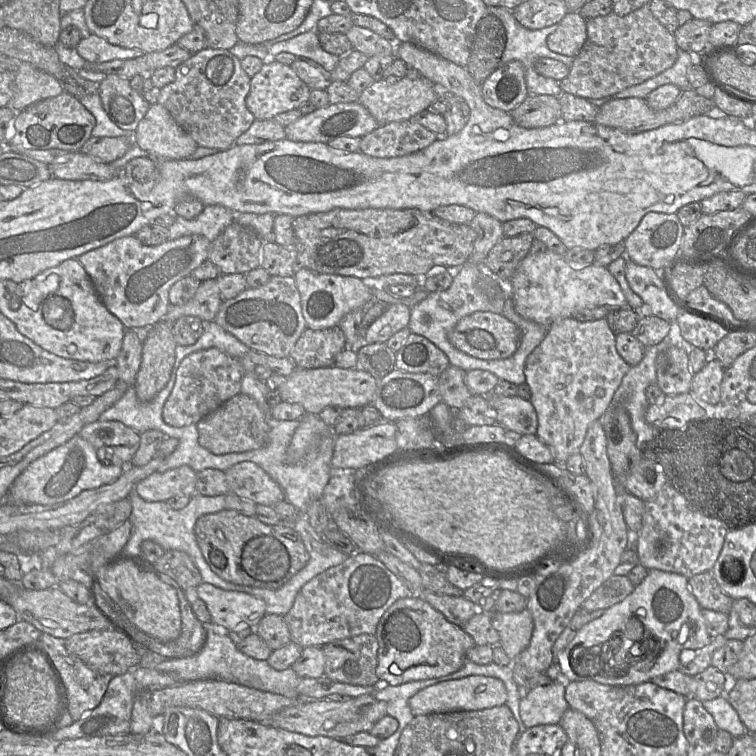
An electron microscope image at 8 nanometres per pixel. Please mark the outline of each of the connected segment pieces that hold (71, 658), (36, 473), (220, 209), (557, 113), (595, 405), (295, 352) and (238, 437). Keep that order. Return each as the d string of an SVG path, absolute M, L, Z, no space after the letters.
M42 633L39 637L38 643L49 654L61 674L67 691L67 712L75 722L85 713L89 713L100 704L113 676L110 674L99 673L91 669L80 659L68 652L65 646L65 639Z
M76 435L66 443L58 446L30 463L28 467L14 480L7 496L5 497L5 502L52 505L70 500L84 490L94 489L105 484L112 483L120 477L123 470L126 468L126 465L124 465L117 457L112 455L110 456L112 458L112 463L103 463L97 455L96 448L80 435Z
M206 205L194 219L177 216L175 222L168 228L169 239L177 239L186 235L202 235L210 242L235 221L232 210L222 205Z
M528 95L510 114L526 129L548 127L562 120L558 97L551 95Z
M568 317L548 326L543 341L528 355L524 373L531 389L530 402L537 412L536 435L551 449L556 464L564 465L570 455L579 453L589 426L605 414L630 367L617 352L616 334L605 318L579 321Z
M339 325L323 330L313 330L307 327L291 350L289 357L299 368L329 367L334 365L335 357L345 348L346 338Z
M241 392L202 418L197 429L199 444L217 455L259 449L269 442L270 437L264 412L252 397Z

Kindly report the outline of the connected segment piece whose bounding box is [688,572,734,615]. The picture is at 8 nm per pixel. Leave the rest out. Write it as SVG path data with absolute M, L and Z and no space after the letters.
M703 572L688 579L691 593L702 609L730 614L733 599L719 587L711 572Z

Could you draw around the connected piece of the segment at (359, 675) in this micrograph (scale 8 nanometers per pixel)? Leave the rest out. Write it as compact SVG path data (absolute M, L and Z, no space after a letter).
M360 634L322 647L325 676L332 682L350 685L381 685L377 676L378 641L375 635Z

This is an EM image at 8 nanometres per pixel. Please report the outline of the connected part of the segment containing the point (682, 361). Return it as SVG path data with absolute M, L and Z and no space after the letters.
M670 346L656 360L657 385L665 395L690 392L693 372L689 366L688 349Z

